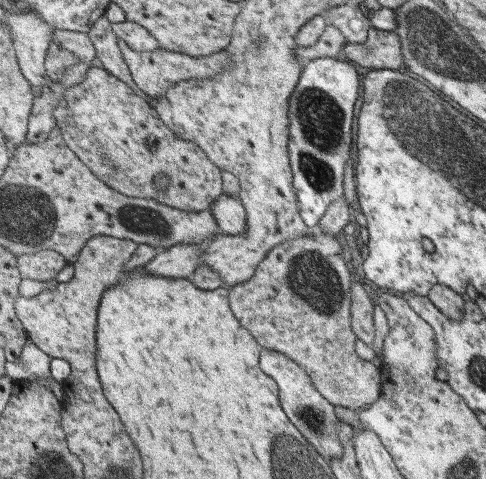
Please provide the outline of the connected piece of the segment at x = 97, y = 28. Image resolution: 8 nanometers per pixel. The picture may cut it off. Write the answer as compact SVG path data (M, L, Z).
M104 16L95 21L87 34L95 47L95 57L100 60L101 67L111 76L127 83L136 94L143 92L132 82L128 67L123 61L122 53L117 45L117 36L111 27L111 22Z

